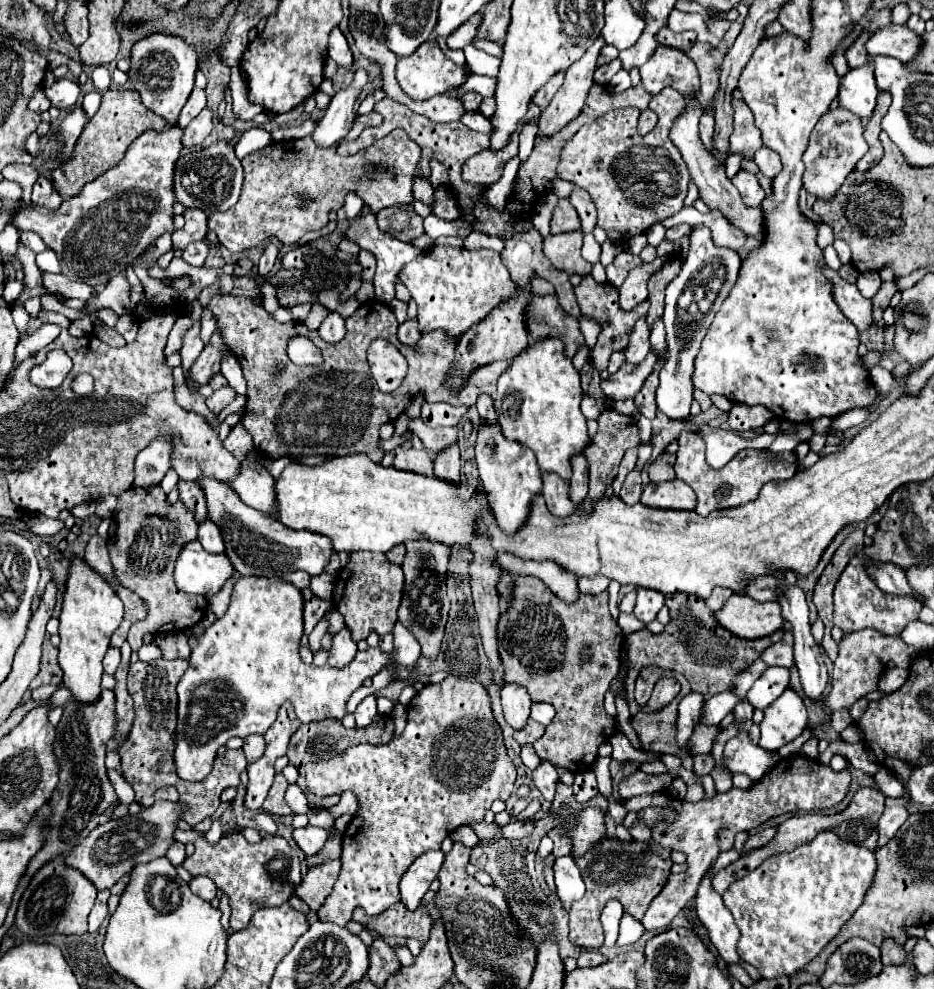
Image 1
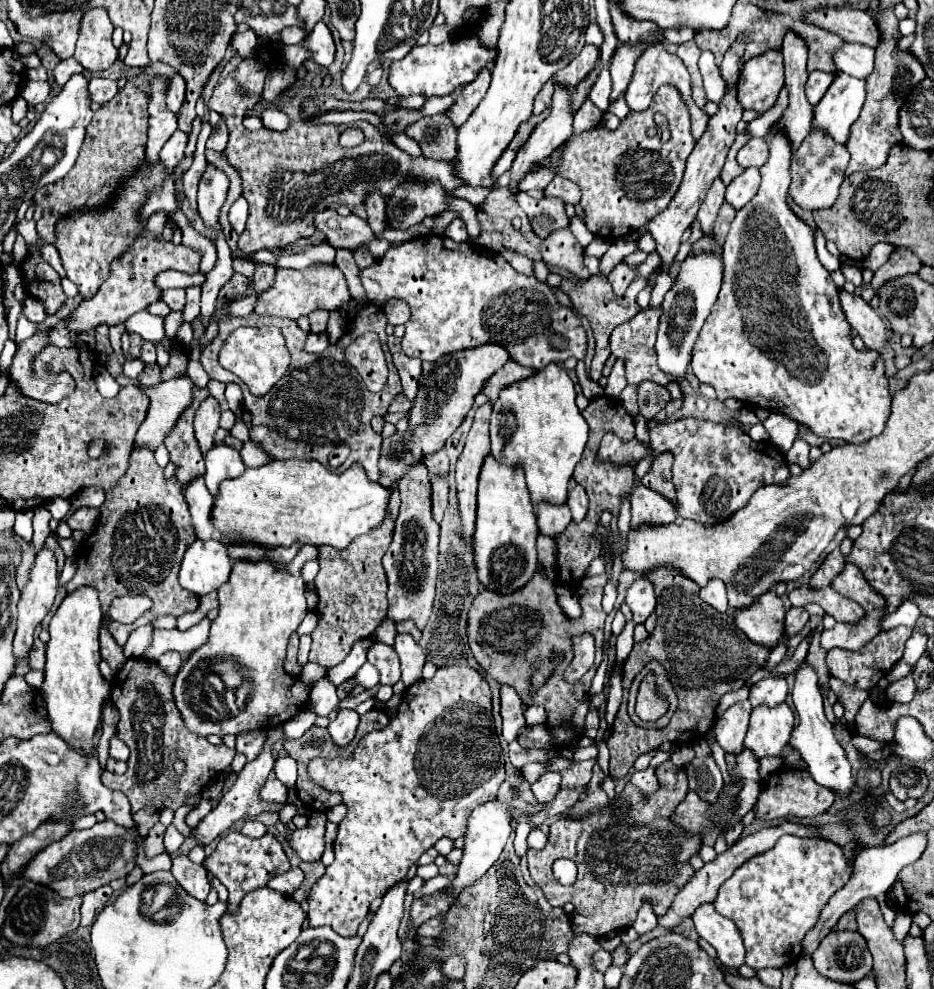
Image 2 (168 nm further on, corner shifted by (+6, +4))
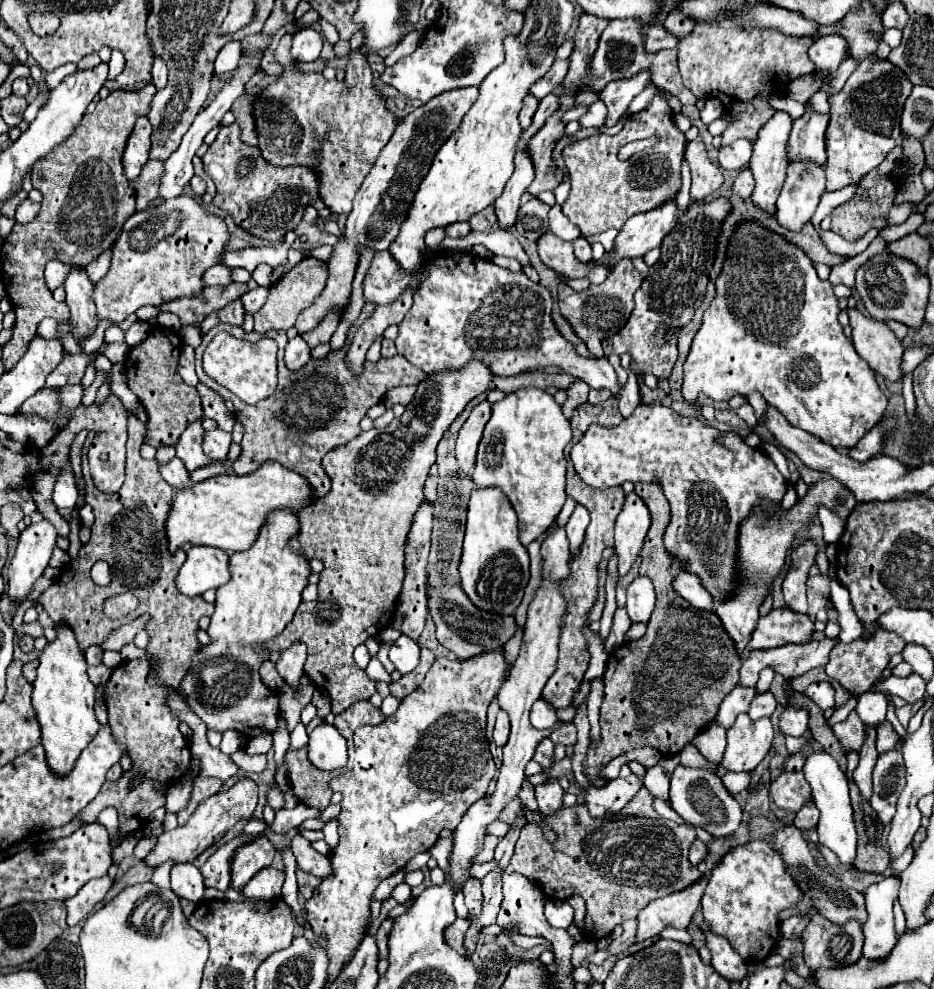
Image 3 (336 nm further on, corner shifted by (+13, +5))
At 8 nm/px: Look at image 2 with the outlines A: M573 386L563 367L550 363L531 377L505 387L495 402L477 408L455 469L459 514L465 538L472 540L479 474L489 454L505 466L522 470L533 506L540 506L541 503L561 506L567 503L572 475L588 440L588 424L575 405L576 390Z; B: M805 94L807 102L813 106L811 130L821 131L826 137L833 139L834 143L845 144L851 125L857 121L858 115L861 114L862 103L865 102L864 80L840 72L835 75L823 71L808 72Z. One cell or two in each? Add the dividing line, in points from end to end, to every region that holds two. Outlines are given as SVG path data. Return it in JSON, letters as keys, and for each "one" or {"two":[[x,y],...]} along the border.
{"A":{"two":[[492,402],[488,429],[490,453]]},"B":{"two":[[834,75],[826,91],[814,106]]}}

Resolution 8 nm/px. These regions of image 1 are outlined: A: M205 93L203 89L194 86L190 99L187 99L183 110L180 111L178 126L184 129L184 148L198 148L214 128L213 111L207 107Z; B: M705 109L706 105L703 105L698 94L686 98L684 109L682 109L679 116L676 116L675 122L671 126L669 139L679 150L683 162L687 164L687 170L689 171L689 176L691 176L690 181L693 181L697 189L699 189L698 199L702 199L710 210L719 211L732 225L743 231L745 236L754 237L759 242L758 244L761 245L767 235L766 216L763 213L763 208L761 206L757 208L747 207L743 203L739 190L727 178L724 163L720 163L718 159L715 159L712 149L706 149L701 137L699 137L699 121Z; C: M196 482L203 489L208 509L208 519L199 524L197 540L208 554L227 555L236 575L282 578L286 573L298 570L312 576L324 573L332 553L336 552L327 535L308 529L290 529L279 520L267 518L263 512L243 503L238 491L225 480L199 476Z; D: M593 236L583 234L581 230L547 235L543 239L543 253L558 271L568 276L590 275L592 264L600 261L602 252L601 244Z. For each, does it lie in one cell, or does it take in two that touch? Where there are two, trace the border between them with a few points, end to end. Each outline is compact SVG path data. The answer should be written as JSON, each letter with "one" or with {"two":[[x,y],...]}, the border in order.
{"A":{"two":[[206,106],[196,117],[184,129]]},"B":"one","C":{"two":[[208,517],[221,532],[224,554]]},"D":{"two":[[584,234],[581,242],[581,255],[588,262],[592,263]]}}

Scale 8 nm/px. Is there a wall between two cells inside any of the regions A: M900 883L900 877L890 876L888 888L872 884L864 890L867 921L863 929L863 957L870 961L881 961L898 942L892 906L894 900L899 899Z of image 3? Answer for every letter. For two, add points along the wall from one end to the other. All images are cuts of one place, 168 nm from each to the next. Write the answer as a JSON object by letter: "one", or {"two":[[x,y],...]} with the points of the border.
{"A":"one"}

